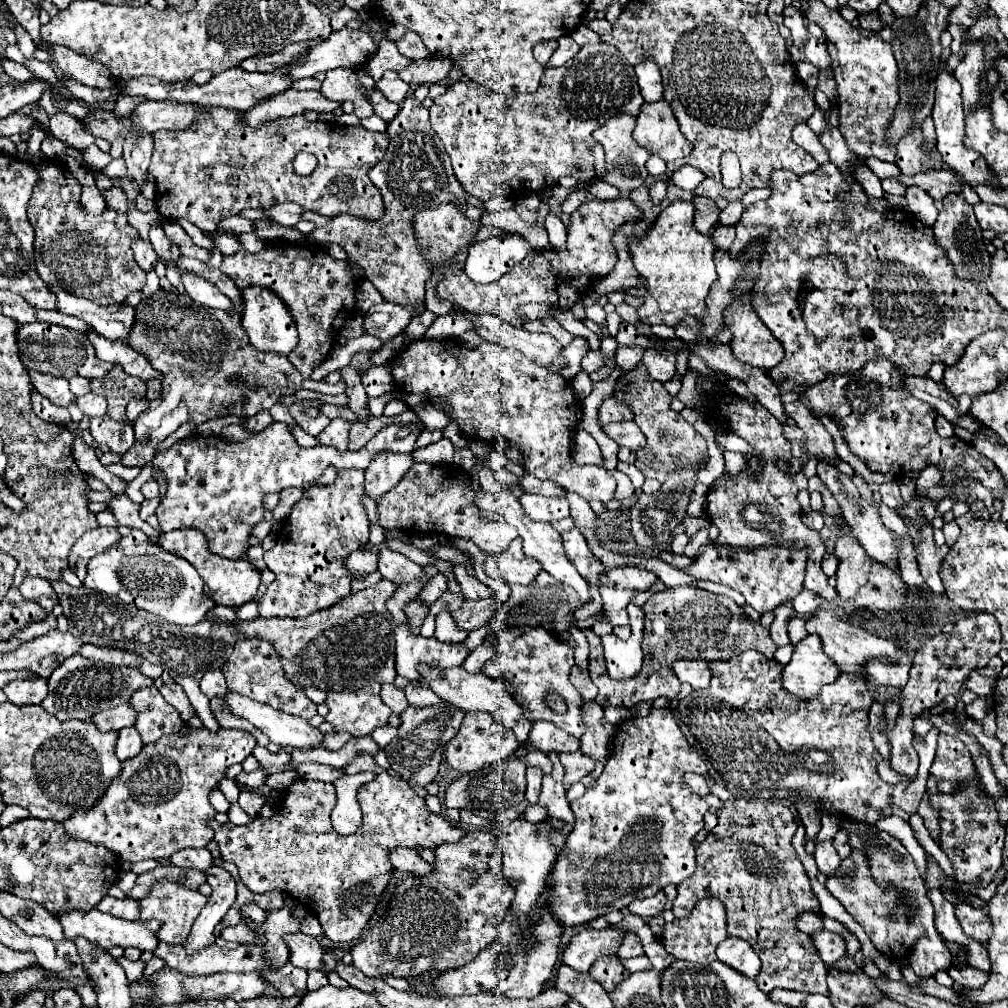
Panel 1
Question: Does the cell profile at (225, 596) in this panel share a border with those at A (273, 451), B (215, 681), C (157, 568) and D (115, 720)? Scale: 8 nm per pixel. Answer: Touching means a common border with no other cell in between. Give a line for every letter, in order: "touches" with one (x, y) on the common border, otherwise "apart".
A: touches (207, 542)
B: apart
C: touches (193, 566)
D: apart

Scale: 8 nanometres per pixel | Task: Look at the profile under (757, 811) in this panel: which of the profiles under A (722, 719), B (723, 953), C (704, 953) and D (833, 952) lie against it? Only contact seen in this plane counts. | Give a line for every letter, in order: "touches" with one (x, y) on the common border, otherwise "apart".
A: touches (754, 800)
B: touches (752, 949)
C: touches (715, 898)
D: touches (817, 953)

